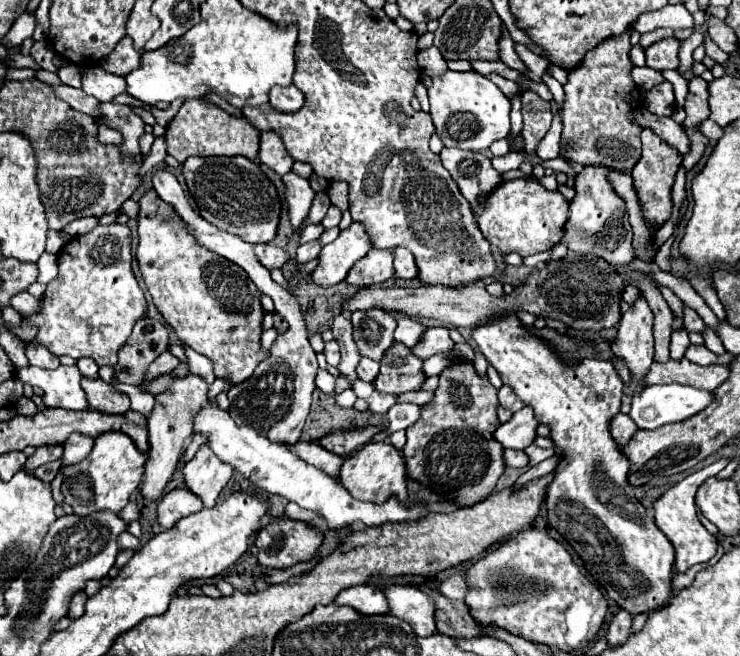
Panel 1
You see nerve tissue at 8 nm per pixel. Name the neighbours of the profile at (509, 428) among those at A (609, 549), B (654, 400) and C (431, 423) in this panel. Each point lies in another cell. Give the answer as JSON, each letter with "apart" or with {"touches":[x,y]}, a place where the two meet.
{"A":{"touches":[533,412]},"B":"apart","C":{"touches":[498,440]}}

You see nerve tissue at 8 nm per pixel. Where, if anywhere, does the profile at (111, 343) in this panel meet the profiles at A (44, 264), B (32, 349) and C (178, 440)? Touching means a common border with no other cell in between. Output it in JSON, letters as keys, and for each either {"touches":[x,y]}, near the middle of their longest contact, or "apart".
{"A":{"touches":[56,269]},"B":{"touches":[46,347]},"C":"apart"}

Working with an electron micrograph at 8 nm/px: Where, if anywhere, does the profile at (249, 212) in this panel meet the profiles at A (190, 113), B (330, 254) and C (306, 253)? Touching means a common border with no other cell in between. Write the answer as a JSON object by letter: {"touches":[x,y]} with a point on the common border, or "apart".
{"A":{"touches":[219,156]},"B":"apart","C":"apart"}

